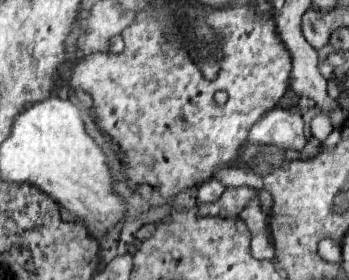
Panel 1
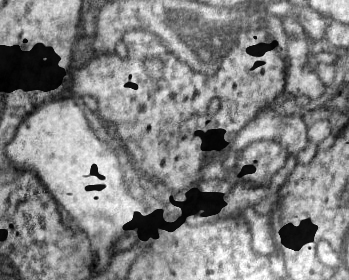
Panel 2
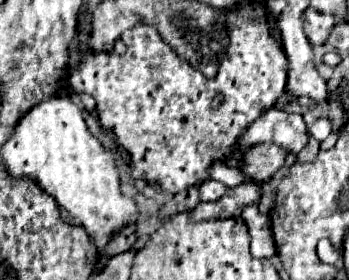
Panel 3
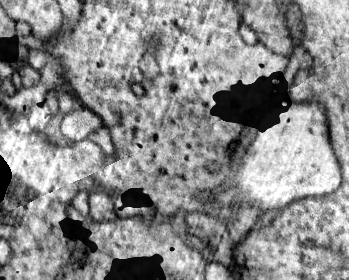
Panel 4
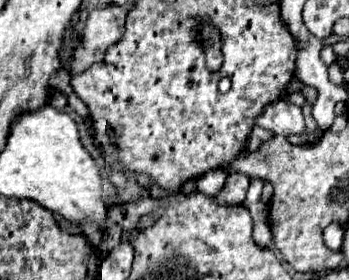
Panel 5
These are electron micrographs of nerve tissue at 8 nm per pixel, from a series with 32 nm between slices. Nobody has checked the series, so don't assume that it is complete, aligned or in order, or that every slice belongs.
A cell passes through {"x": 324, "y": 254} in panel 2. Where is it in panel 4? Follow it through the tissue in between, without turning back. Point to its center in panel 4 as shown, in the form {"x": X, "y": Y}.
{"x": 0, "y": 249}

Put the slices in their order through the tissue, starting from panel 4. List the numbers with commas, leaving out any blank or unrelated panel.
4, 5, 1, 3, 2

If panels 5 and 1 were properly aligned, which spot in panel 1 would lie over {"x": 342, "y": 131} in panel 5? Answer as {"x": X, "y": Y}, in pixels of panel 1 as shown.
{"x": 340, "y": 143}

